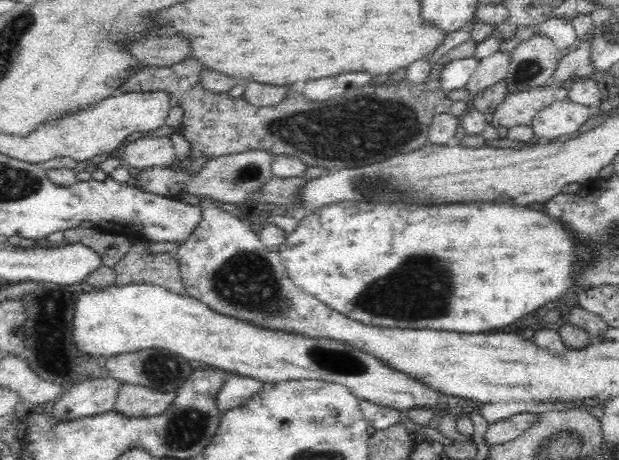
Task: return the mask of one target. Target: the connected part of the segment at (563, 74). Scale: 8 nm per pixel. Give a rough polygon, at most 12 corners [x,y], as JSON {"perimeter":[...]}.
{"perimeter":[[587,38],[563,56],[550,84],[560,87],[594,72]]}

